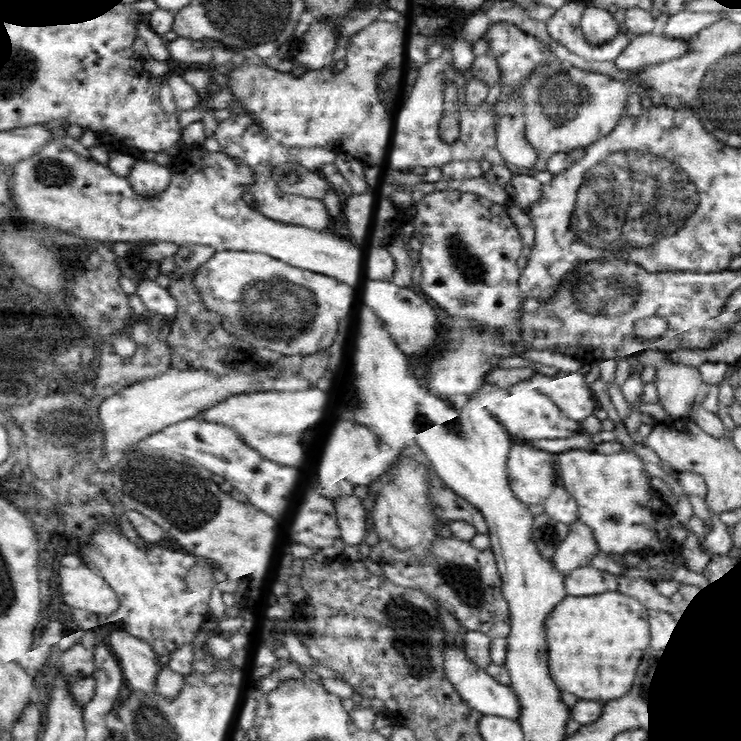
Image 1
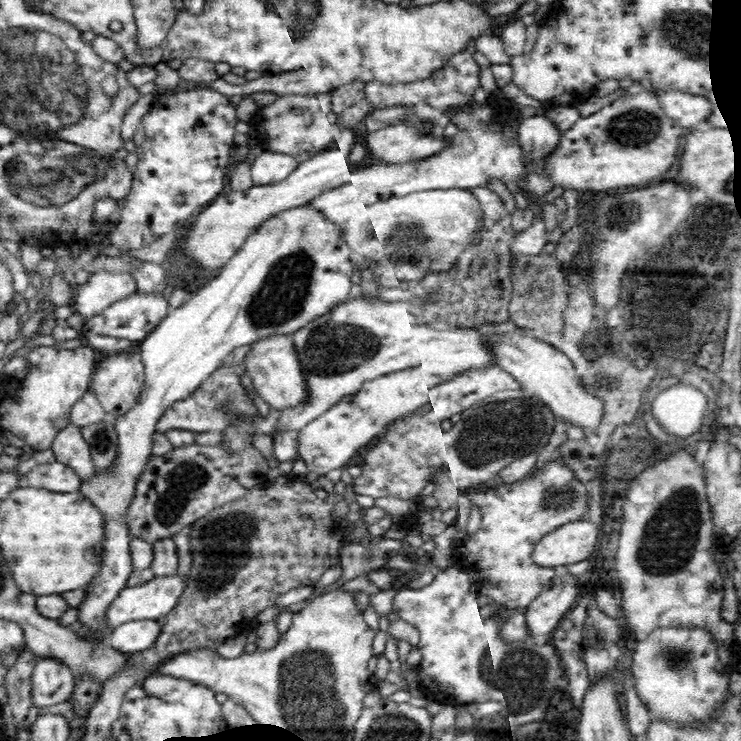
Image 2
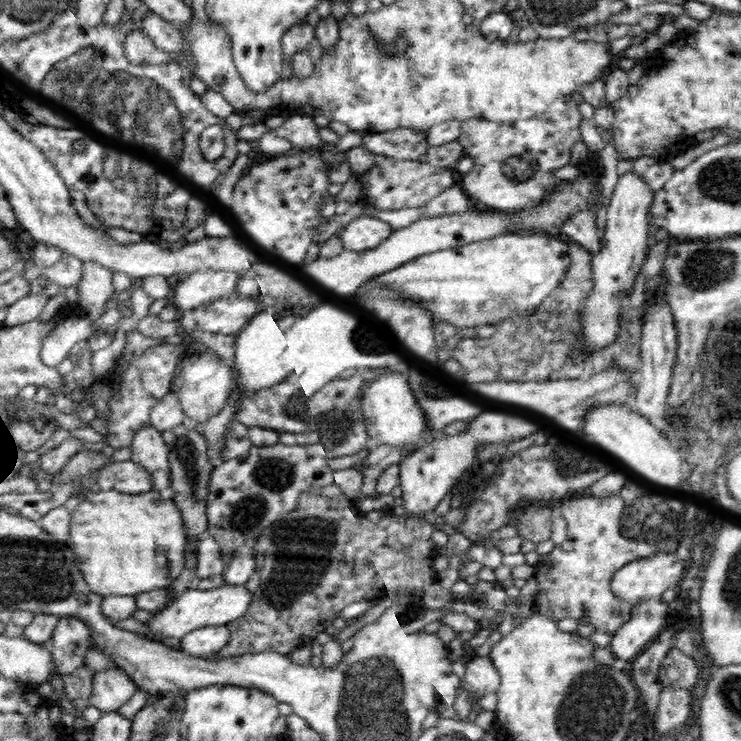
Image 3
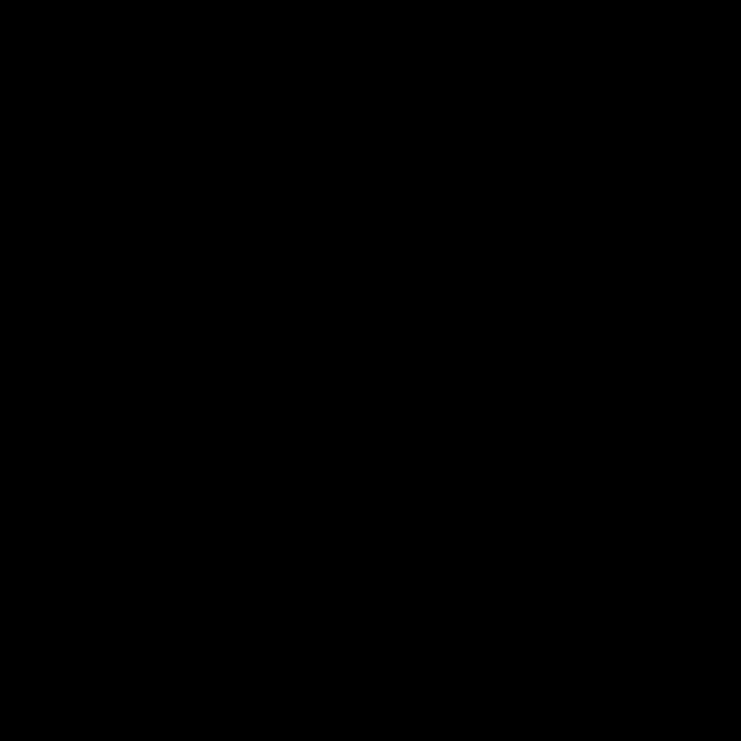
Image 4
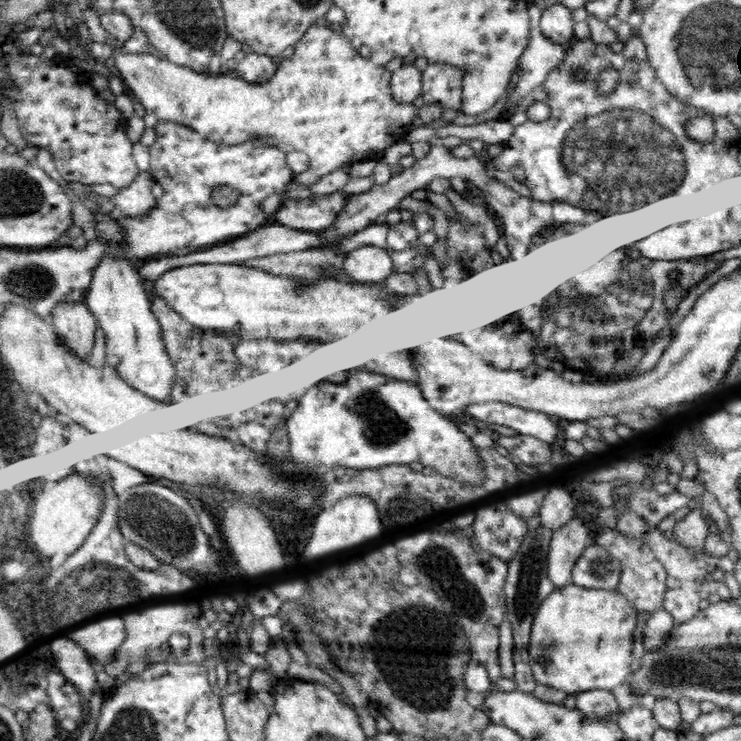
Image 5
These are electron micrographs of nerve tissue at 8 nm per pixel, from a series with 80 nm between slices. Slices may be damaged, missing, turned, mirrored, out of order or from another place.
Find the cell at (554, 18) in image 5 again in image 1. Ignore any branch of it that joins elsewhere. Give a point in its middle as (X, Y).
(599, 26)

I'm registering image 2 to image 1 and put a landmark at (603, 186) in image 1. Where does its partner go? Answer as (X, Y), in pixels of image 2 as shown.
(55, 70)

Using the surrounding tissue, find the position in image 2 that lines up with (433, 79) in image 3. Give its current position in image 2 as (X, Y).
(332, 46)

